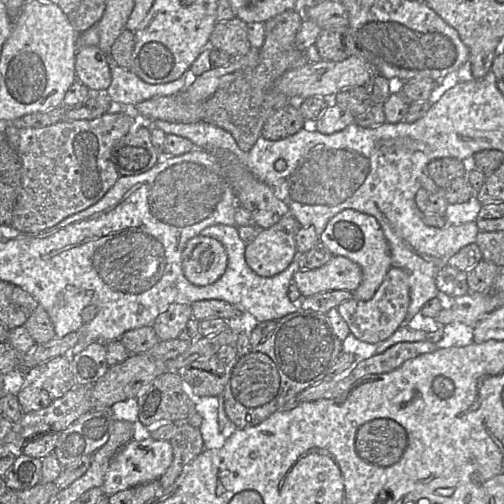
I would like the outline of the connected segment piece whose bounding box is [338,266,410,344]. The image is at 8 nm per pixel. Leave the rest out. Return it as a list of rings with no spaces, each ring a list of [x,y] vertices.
[[[391,266],[374,296],[367,301],[350,299],[338,306],[341,317],[350,332],[360,341],[379,344],[389,338],[407,322],[410,304],[409,274],[401,268]]]

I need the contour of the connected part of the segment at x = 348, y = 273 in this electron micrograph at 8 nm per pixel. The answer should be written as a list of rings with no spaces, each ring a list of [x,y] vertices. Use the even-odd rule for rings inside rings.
[[[333,255],[319,268],[297,271],[293,276],[293,282],[302,297],[334,290],[353,293],[362,282],[362,270],[350,259]]]

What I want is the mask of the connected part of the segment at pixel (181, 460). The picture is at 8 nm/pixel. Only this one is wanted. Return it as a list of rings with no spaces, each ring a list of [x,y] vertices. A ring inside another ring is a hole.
[[[186,421],[176,423],[175,435],[169,441],[173,448],[173,461],[164,475],[159,478],[162,490],[169,488],[183,468],[205,450],[199,428],[194,428]]]

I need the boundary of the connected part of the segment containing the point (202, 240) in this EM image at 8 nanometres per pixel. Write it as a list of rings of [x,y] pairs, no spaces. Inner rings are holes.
[[[194,236],[182,252],[182,270],[186,279],[196,286],[216,282],[227,267],[227,252],[216,239]]]

